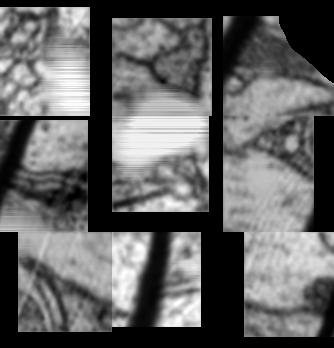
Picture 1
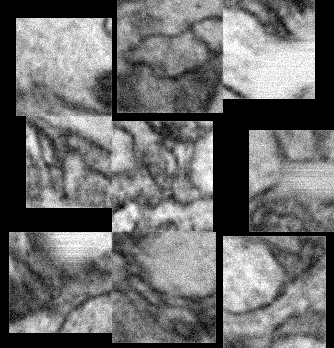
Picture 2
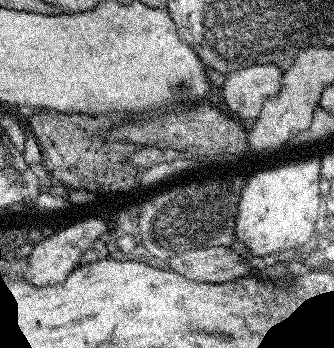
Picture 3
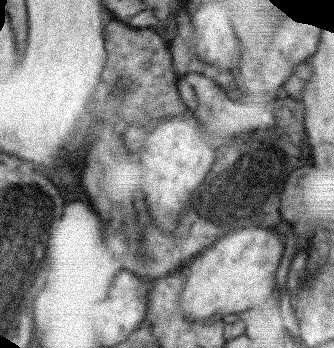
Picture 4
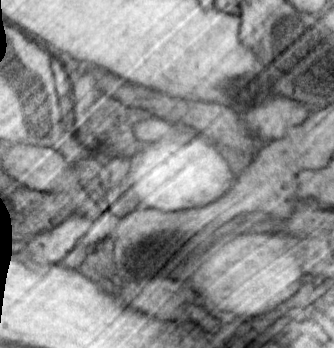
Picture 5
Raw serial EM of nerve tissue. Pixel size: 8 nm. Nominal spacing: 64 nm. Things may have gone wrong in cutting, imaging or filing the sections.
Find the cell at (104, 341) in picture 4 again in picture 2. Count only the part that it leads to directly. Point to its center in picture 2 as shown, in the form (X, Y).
(167, 57)

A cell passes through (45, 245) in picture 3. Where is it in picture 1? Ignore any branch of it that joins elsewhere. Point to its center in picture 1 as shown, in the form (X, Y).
(234, 131)

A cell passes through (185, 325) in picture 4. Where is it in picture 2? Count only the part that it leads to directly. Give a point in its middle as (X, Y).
(155, 100)

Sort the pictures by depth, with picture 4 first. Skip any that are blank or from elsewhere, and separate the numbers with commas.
4, 3, 1, 5, 2

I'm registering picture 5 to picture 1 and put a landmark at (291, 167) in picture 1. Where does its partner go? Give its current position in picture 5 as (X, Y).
(103, 289)

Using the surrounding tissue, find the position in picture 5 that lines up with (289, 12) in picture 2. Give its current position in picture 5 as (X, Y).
(125, 281)

